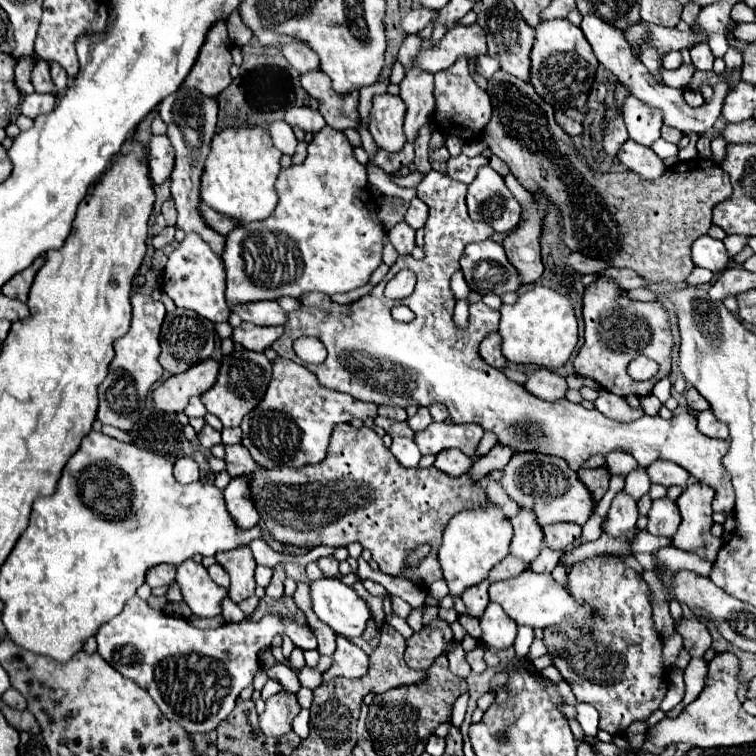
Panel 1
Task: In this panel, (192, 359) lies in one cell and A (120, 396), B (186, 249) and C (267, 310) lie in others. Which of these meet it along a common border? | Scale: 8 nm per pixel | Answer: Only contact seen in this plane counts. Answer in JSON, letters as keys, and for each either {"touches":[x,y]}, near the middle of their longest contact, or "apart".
{"A":{"touches":[160,344]},"B":{"touches":[197,313]},"C":"apart"}

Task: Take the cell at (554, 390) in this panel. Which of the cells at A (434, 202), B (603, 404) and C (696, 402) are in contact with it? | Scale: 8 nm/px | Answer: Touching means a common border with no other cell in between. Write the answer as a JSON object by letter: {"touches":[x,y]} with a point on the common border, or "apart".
{"A":{"touches":[538,397]},"B":"apart","C":"apart"}

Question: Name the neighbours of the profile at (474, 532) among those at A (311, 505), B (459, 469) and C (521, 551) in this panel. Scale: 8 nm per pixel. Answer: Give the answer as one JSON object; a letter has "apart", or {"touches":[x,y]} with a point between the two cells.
{"A":{"touches":[444,529]},"B":"apart","C":{"touches":[512,536]}}

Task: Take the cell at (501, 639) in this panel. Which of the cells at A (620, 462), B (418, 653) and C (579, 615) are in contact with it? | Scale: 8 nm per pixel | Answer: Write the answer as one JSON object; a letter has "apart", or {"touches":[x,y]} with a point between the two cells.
{"A":"apart","B":"apart","C":{"touches":[505,612]}}

